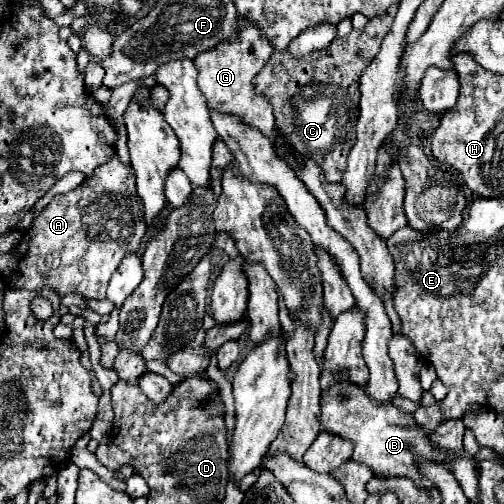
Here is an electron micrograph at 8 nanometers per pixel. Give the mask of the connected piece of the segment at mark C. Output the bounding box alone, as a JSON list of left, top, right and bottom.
[254,16,392,184]

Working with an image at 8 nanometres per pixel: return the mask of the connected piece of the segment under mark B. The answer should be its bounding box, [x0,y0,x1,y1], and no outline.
[320,386,444,488]

